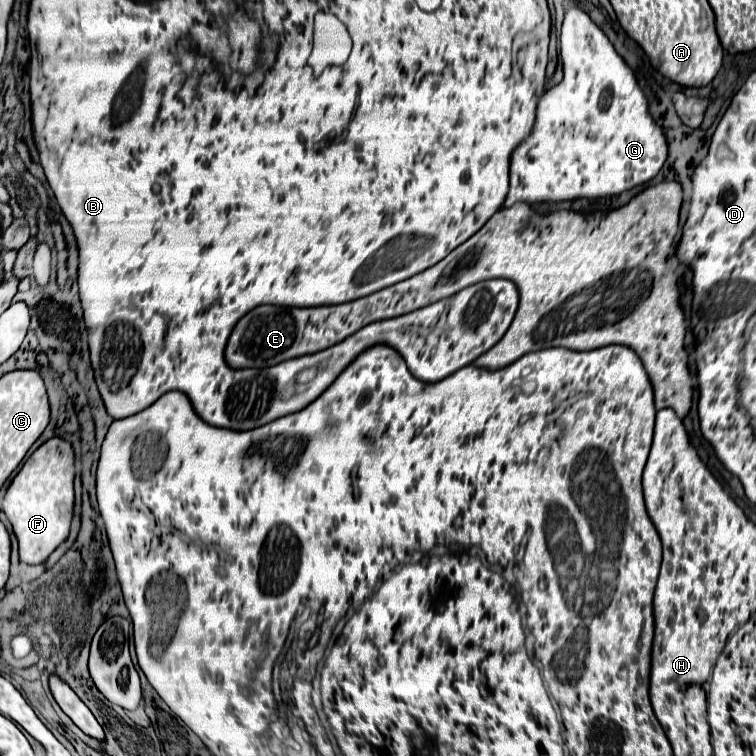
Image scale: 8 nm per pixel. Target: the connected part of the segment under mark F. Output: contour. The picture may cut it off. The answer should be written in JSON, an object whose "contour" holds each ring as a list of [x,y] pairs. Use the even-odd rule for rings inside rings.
{"contour":[[[52,437],[30,455],[6,491],[2,507],[14,525],[20,561],[28,565],[44,563],[70,535],[74,515],[74,461],[76,453],[72,443],[62,437]]]}

